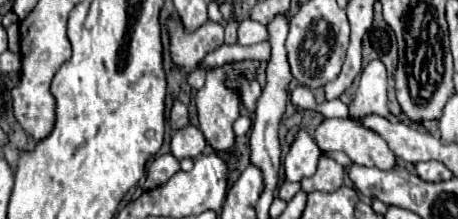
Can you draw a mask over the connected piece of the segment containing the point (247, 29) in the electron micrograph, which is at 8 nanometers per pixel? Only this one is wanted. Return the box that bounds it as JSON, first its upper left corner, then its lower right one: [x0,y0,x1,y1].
[239,19,267,45]

